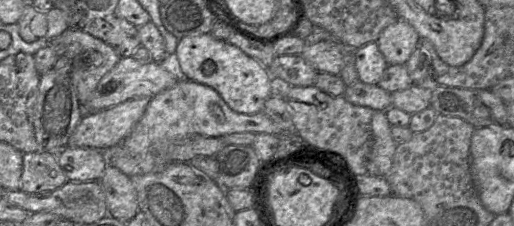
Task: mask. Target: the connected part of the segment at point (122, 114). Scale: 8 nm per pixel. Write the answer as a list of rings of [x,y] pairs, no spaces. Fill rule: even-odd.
[[[134,98],[105,110],[86,113],[71,134],[67,147],[105,150],[120,143],[141,119],[151,98]]]

